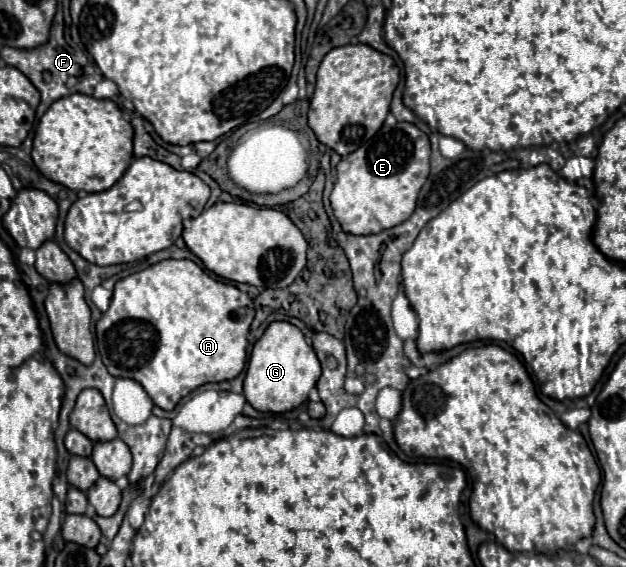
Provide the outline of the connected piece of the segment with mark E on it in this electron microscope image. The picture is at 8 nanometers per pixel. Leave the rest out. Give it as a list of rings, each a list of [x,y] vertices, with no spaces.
[[[400,121],[396,127],[384,125],[370,141],[360,145],[354,153],[340,159],[336,165],[336,185],[330,195],[330,205],[334,209],[334,217],[342,225],[346,233],[352,235],[372,235],[384,229],[390,229],[402,221],[406,221],[416,207],[418,191],[426,183],[430,171],[430,141],[428,135],[422,133],[416,125]]]

